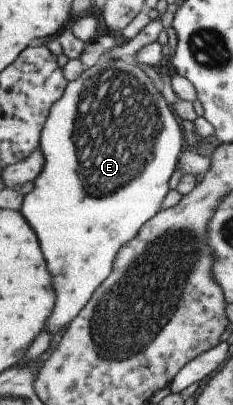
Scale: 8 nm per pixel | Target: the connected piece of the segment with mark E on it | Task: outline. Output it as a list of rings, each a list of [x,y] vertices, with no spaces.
[[[111,59],[106,62],[98,60],[84,72],[81,71],[81,74],[75,80],[68,82],[63,94],[50,106],[38,140],[38,149],[43,157],[43,166],[39,174],[32,180],[33,188],[27,194],[22,195],[19,210],[27,224],[33,229],[46,262],[46,267],[52,276],[52,287],[56,299],[43,328],[48,333],[53,335],[85,306],[93,291],[103,282],[106,276],[109,276],[111,264],[119,248],[128,240],[131,240],[137,234],[141,225],[158,211],[161,200],[169,190],[167,182],[169,182],[173,170],[176,169],[177,157],[186,147],[182,136],[179,120],[170,106],[165,103],[161,93],[156,90],[149,78],[145,76],[145,73],[129,59]]]

